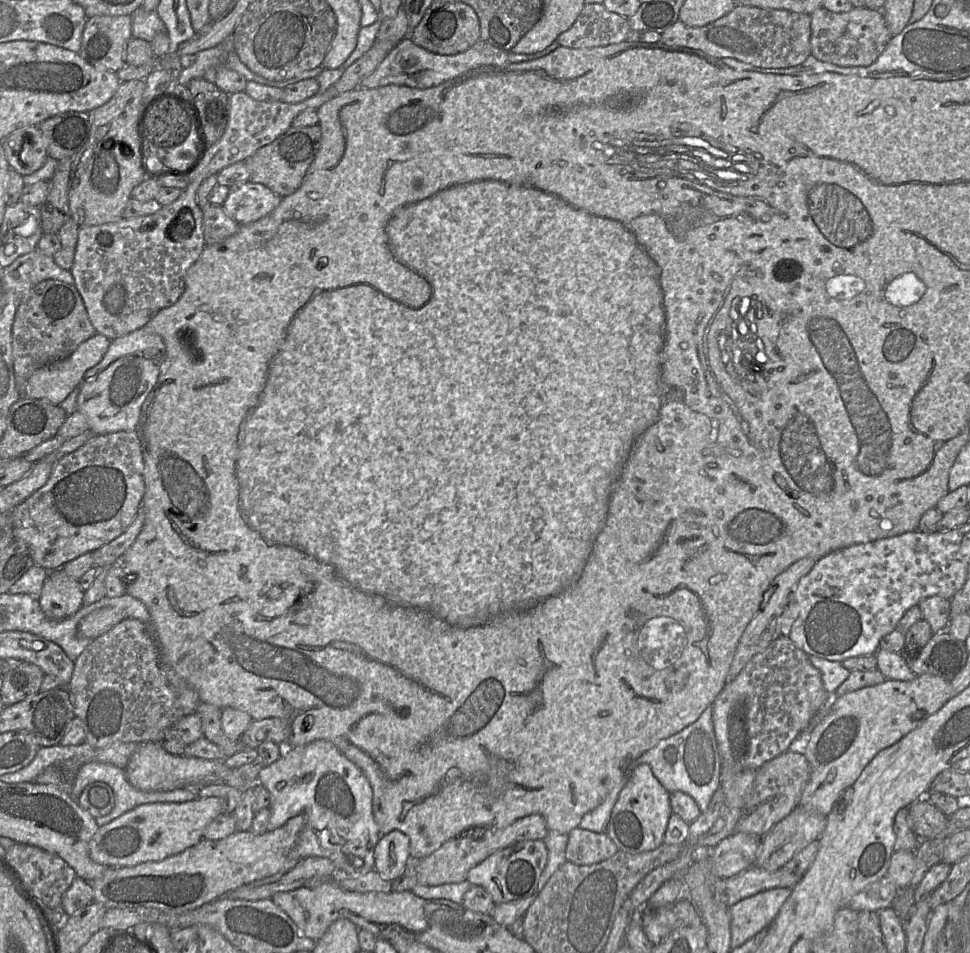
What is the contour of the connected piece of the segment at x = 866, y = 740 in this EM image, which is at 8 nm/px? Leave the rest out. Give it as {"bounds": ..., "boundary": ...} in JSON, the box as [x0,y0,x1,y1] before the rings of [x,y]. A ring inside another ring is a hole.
{"bounds":[798,674,952,817],"boundary":[[[930,674],[918,675],[910,681],[886,679],[875,686],[867,686],[841,696],[831,697],[827,713],[818,725],[801,734],[801,740],[805,741],[802,747],[803,753],[810,764],[811,773],[798,806],[827,817],[838,799],[856,782],[878,752],[918,728],[952,698],[950,680]]]}

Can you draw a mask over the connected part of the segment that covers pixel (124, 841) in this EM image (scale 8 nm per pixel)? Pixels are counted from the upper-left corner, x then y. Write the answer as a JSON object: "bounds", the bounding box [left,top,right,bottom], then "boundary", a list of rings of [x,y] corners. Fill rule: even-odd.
{"bounds":[89,797,225,868],"boundary":[[[215,797],[182,803],[142,804],[98,828],[89,843],[90,857],[107,868],[161,861],[200,842],[209,823],[222,813],[225,813],[224,801]]]}

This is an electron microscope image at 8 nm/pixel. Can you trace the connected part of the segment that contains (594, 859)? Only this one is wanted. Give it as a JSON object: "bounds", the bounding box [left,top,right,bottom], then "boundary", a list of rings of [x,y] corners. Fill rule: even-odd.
{"bounds":[566,827,619,865],"boundary":[[[580,827],[568,833],[566,860],[574,865],[592,865],[612,857],[619,849],[604,833],[585,830]]]}

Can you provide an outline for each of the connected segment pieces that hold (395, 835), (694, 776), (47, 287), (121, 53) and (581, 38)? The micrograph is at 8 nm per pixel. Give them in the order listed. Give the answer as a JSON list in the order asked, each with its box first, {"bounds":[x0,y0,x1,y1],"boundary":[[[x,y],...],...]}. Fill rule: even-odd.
[{"bounds":[374,830,410,880],"boundary":[[[399,830],[383,835],[374,849],[374,870],[384,880],[394,880],[405,869],[410,857],[409,837]]]},{"bounds":[634,705,721,813],"boundary":[[[713,705],[708,706],[694,723],[661,740],[634,761],[635,766],[641,763],[651,767],[654,776],[669,793],[684,792],[695,800],[702,813],[706,811],[720,787],[721,775],[721,755],[714,728]]]},{"bounds":[12,279,96,398],"boundary":[[[48,279],[36,284],[19,305],[12,325],[12,356],[20,398],[29,377],[39,368],[61,361],[96,332],[74,284]]]},{"bounds":[79,15,132,72],"boundary":[[[132,15],[88,18],[79,55],[97,68],[118,72],[126,65],[125,50],[132,38],[131,25]]]},{"bounds":[557,4,631,48],"boundary":[[[585,4],[574,24],[557,38],[559,46],[591,48],[627,40],[631,27],[627,18],[608,11],[603,4]]]}]

